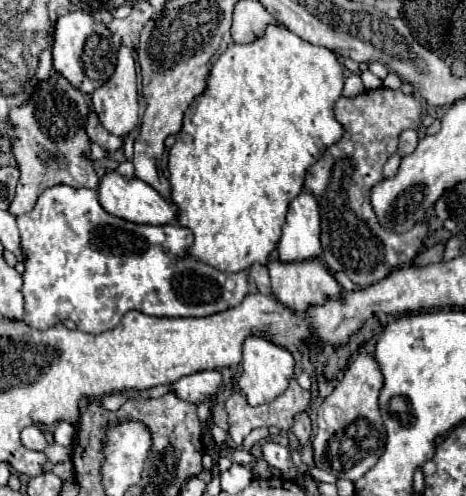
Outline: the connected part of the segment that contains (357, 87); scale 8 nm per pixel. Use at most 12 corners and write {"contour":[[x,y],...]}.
{"contour":[[359,74],[345,80],[343,96],[357,96],[365,88]]}

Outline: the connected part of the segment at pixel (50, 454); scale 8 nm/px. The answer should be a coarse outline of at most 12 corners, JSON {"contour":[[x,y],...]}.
{"contour":[[57,442],[47,444],[47,460],[54,465],[70,460],[70,449]]}

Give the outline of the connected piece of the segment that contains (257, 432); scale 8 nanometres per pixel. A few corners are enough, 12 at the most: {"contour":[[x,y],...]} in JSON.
{"contour":[[255,428],[243,442],[245,450],[265,436],[269,436],[267,428]]}

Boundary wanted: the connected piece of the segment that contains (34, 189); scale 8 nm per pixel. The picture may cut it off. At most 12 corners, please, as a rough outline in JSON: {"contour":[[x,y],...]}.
{"contour":[[63,76],[11,112],[21,170],[7,210],[57,184],[97,190],[91,102]]}

